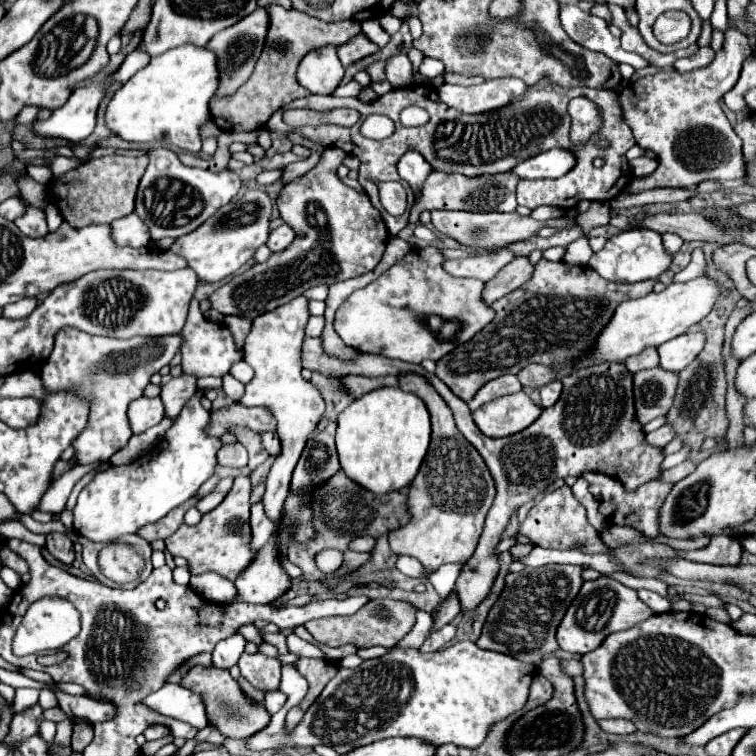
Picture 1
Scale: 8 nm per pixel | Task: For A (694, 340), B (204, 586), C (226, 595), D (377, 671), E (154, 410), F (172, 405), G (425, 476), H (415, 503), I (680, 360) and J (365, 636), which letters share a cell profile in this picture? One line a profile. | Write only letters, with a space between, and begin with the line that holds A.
A I
B C
D
E
F
G H
J

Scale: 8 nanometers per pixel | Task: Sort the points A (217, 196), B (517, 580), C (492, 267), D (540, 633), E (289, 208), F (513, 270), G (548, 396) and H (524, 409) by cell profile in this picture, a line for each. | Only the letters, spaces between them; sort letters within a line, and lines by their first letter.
A
B D
C
E
F
G
H

